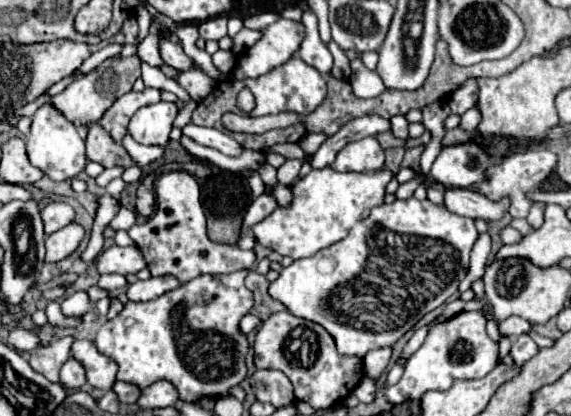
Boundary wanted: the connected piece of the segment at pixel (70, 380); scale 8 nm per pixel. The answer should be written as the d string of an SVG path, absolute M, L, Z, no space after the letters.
M70 357L62 365L60 383L64 383L64 387L68 387L68 389L78 389L86 383L86 371L82 371L82 363L78 363L78 359Z

